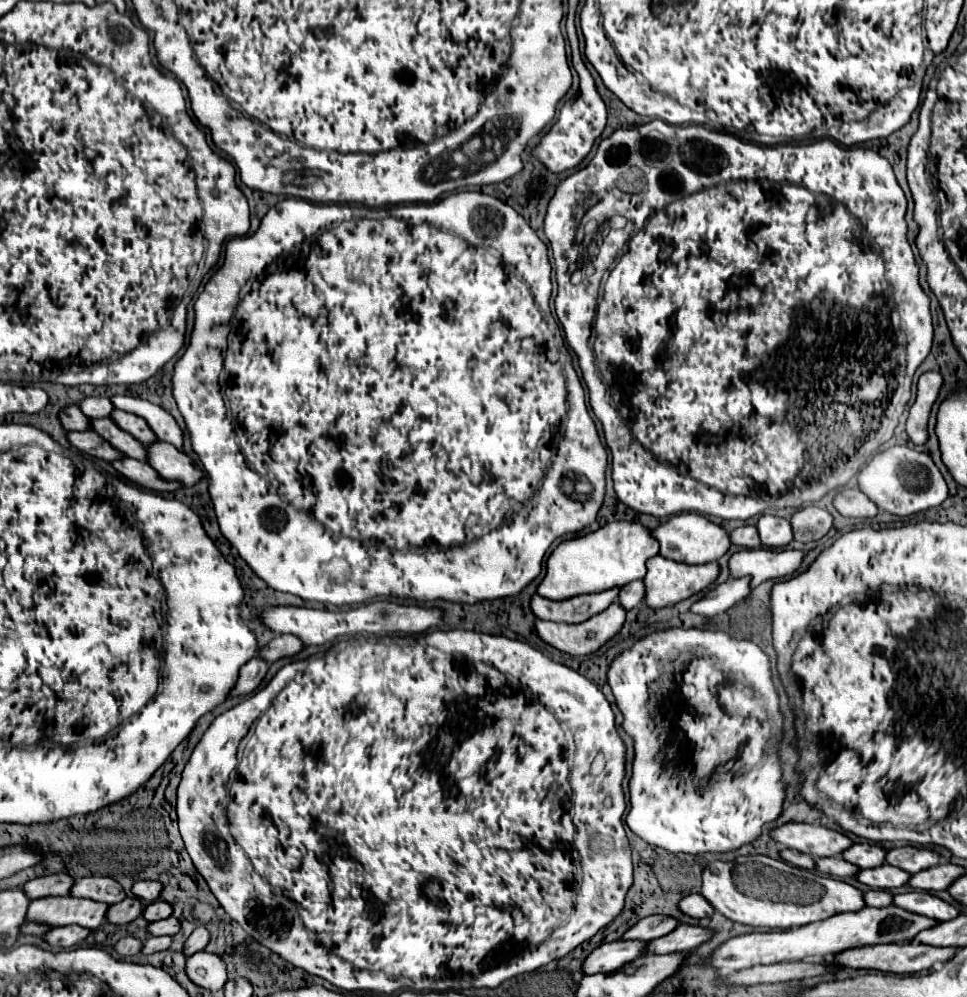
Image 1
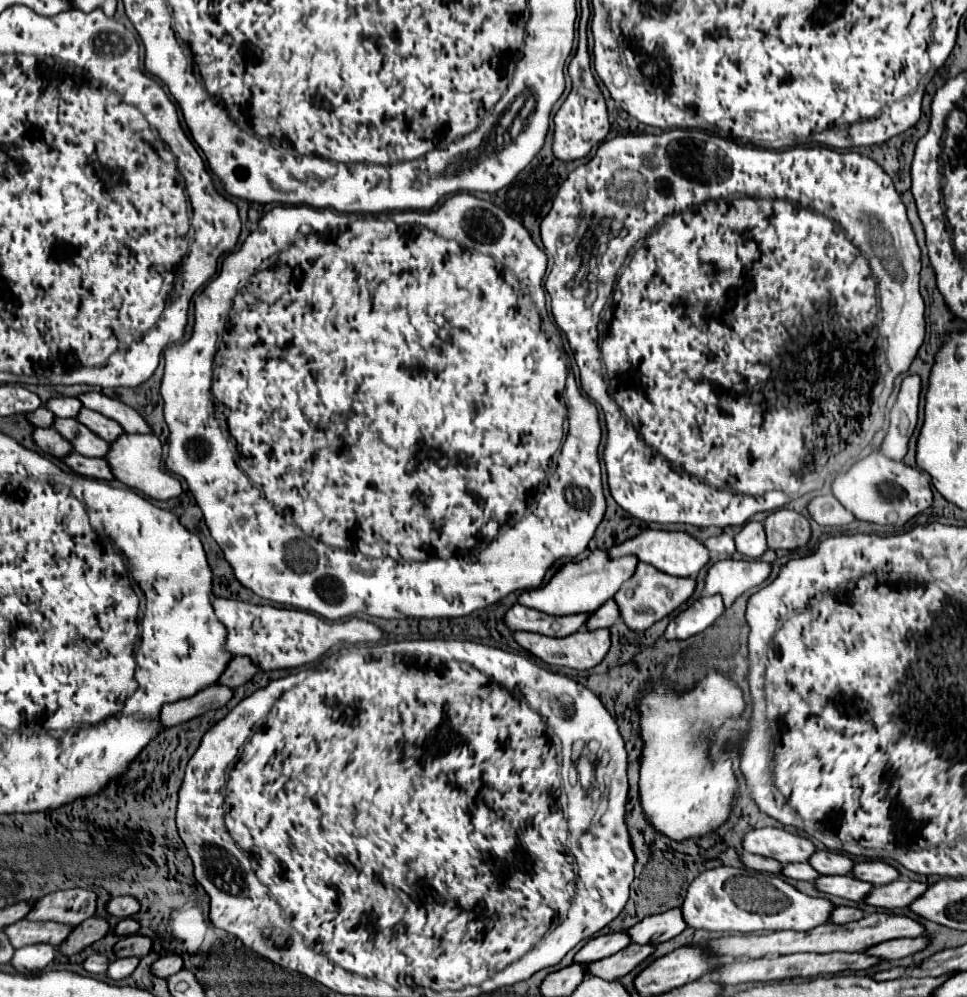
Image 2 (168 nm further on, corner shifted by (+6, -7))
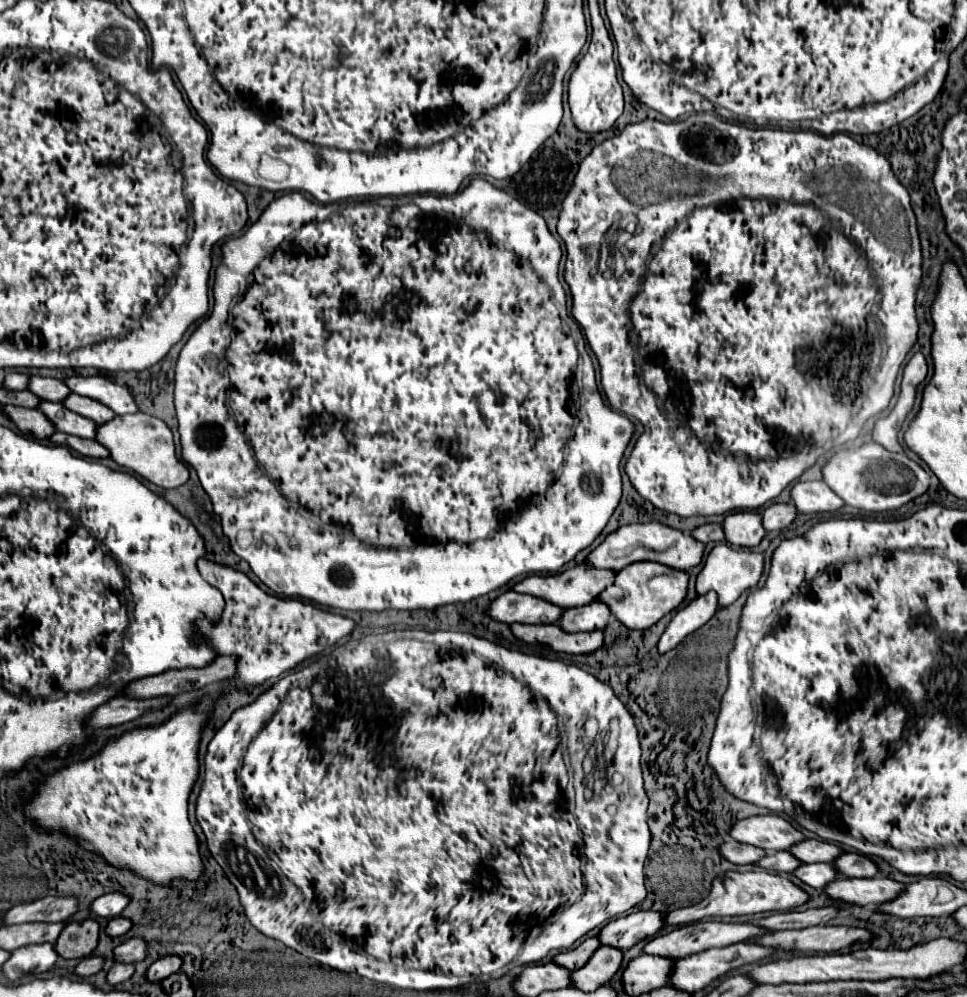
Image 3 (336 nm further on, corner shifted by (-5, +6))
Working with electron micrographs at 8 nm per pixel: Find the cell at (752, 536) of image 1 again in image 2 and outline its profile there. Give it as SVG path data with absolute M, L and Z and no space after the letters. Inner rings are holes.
M719 534L719 536L707 538L703 544L705 544L705 548L709 548L709 552L713 556L733 556L735 554L735 542L733 542L733 536L729 536L729 534Z

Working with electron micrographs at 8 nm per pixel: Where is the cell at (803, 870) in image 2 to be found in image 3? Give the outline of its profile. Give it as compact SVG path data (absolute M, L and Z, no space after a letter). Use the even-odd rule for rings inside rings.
M776 851L776 853L770 853L768 857L760 859L760 863L756 863L756 865L764 867L766 871L792 873L792 871L796 871L800 867L800 859L790 855L790 851Z

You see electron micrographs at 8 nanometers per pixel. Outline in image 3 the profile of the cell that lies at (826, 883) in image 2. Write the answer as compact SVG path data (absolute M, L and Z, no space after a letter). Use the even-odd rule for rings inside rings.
M812 863L812 865L800 865L796 875L810 887L824 889L828 883L840 879L842 875L834 869L832 863Z

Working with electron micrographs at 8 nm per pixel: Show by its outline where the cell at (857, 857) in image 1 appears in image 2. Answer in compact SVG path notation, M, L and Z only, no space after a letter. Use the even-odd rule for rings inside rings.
M819 850L807 860L819 874L849 874L853 868L853 862L845 854Z

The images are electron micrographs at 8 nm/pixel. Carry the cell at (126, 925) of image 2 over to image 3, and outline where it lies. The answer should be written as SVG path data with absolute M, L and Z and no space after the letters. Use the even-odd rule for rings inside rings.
M116 917L116 919L112 919L112 921L108 923L106 933L108 933L110 937L118 937L118 935L124 935L130 927L132 927L132 921L130 921L130 919L126 919L126 917Z

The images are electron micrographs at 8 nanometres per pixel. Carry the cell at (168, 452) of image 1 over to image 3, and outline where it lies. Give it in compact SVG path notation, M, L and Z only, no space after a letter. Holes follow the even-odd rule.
M136 413L136 415L114 417L112 421L98 427L96 439L110 451L110 457L118 465L122 465L128 471L134 471L136 475L148 479L158 487L174 489L188 481L190 473L188 473L188 467L176 457L170 427L152 415Z

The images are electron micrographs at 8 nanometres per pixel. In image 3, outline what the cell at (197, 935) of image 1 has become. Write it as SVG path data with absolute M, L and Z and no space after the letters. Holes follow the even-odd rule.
M164 955L158 961L154 961L148 967L148 979L150 981L162 981L170 973L178 973L182 969L182 957L178 955Z

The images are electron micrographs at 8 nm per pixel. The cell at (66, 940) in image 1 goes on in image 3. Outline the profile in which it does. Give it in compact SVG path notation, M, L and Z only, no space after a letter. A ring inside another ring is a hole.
M52 943L26 945L12 953L12 957L2 965L2 971L6 973L10 981L16 981L20 979L20 971L22 973L30 973L30 971L42 973L42 971L52 969L56 959L58 959L58 953Z

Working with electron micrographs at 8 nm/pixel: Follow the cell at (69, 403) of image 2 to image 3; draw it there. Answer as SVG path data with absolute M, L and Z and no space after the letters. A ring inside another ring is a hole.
M32 377L28 391L40 395L44 401L64 401L72 393L64 381L50 377Z

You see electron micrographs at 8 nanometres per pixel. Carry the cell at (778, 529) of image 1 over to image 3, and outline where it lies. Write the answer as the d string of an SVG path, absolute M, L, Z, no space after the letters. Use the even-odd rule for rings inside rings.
M752 511L732 513L724 519L722 525L726 531L726 539L738 547L756 547L766 535L762 515Z

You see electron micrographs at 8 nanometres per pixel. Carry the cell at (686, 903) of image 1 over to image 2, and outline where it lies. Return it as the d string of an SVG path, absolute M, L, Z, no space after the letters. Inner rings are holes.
M669 910L663 914L647 916L625 932L631 936L631 944L661 944L685 930L681 910Z

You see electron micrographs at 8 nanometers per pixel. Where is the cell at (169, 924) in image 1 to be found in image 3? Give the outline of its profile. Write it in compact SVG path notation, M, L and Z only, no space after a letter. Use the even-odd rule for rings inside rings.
M132 937L120 943L114 949L114 955L116 955L116 961L132 963L132 961L142 961L146 957L146 949L148 949L148 943L142 937Z

